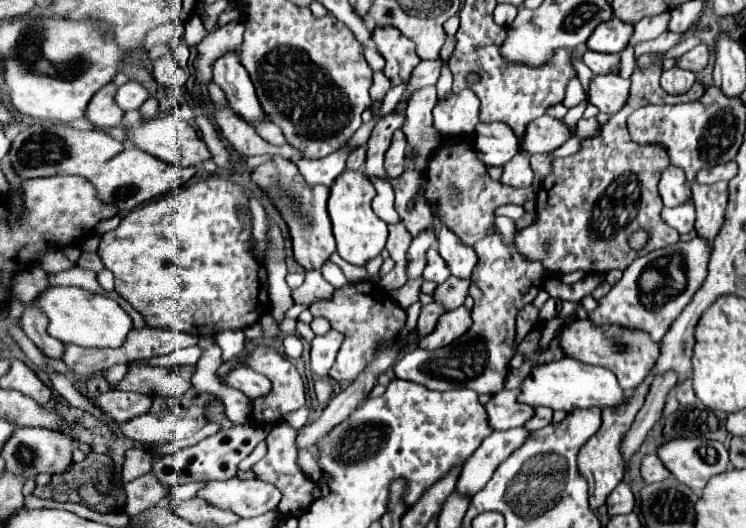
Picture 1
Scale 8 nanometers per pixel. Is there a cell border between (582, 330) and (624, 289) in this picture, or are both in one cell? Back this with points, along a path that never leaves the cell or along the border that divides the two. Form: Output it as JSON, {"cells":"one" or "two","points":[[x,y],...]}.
{"cells":"two","points":[[590,320],[596,325],[618,324],[643,329],[646,333],[650,334],[650,337],[656,343],[661,344]]}

